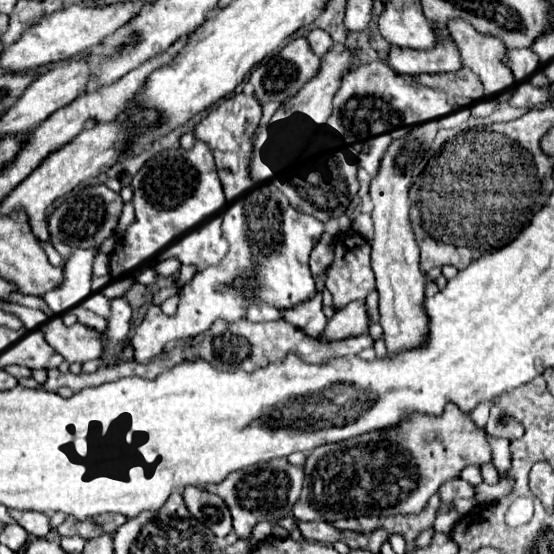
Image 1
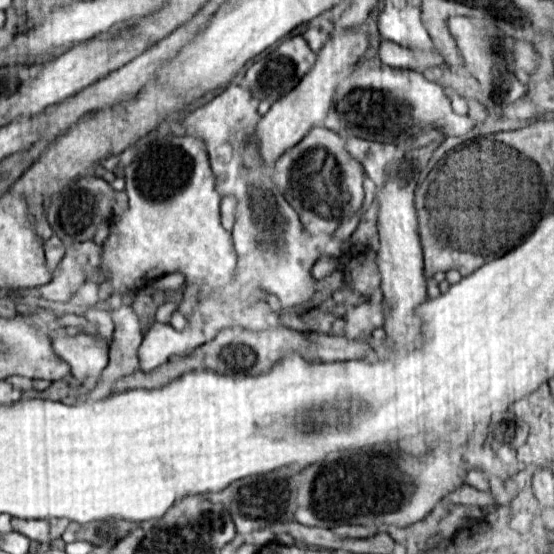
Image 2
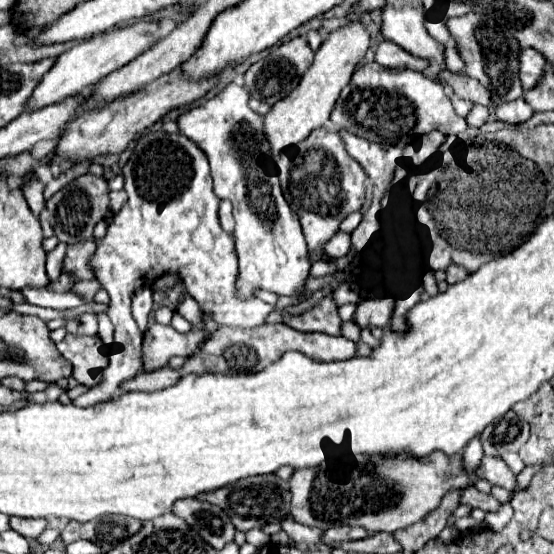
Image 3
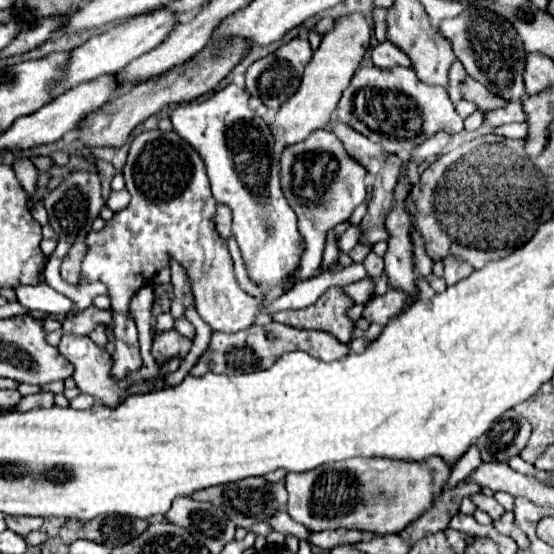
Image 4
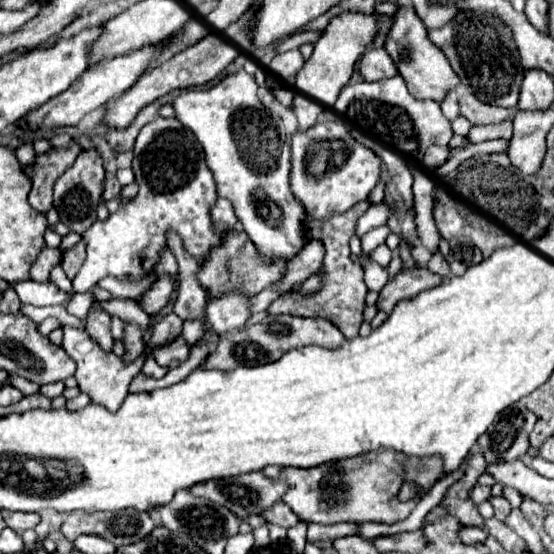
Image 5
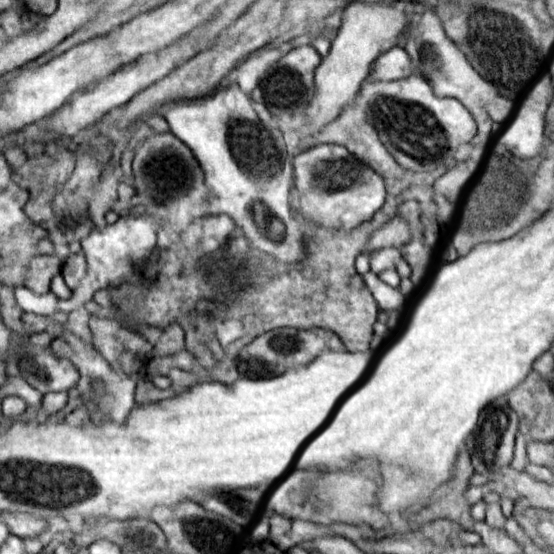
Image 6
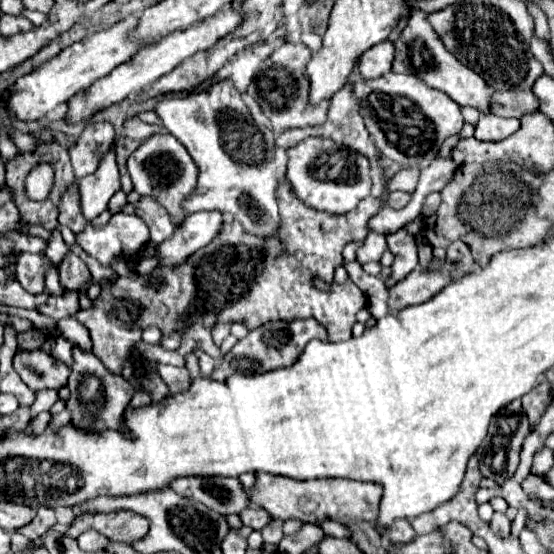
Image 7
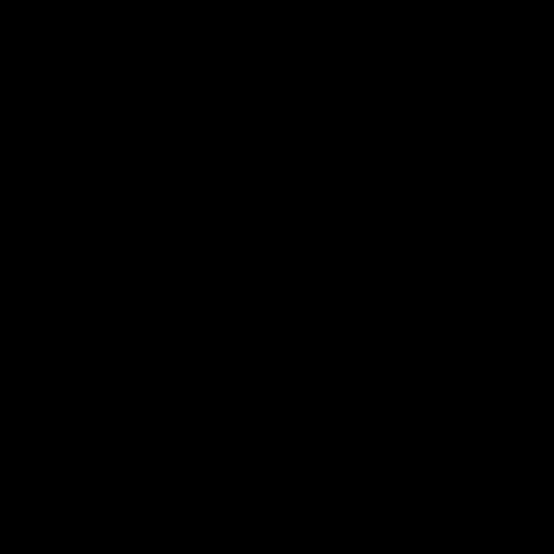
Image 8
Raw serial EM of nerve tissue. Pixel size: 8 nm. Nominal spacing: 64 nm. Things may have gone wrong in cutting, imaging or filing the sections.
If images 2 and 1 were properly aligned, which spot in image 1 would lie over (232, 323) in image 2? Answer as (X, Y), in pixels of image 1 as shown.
(226, 313)

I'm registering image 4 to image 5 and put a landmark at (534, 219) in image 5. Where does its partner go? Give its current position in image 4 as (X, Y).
(543, 207)

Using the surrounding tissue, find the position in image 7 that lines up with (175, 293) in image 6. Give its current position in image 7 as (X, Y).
(169, 289)

